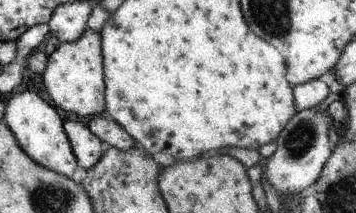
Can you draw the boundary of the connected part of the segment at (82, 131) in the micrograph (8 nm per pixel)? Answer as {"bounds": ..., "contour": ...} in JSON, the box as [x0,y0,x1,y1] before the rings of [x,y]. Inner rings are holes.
{"bounds":[63,120,105,168],"contour":[[[63,120],[63,127],[79,166],[92,168],[105,151],[104,143],[78,120]]]}

